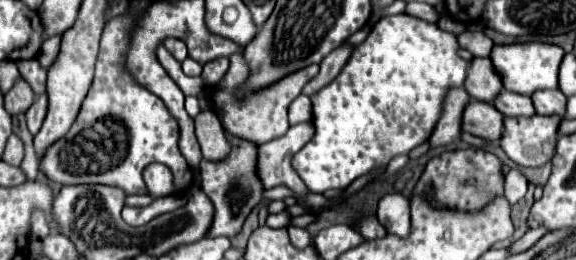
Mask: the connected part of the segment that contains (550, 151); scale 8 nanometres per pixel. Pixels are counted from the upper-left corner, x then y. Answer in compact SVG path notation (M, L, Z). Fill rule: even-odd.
M557 116L507 118L501 148L521 168L541 168L555 156L559 122Z

